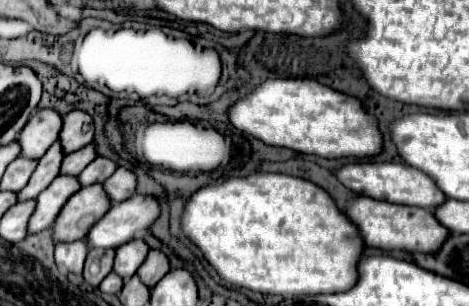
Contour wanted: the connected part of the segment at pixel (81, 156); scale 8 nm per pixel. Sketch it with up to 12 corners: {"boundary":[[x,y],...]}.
{"boundary":[[93,145],[65,155],[59,175],[79,175],[97,155]]}

